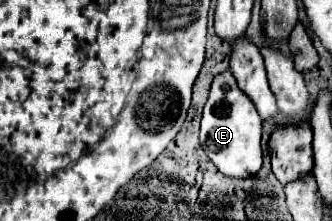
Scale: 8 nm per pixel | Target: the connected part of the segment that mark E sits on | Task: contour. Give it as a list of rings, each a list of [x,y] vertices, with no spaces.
[[[225,71],[213,79],[211,95],[205,103],[201,119],[201,147],[225,177],[247,179],[257,175],[263,165],[261,117],[249,97],[237,87],[231,71]]]

